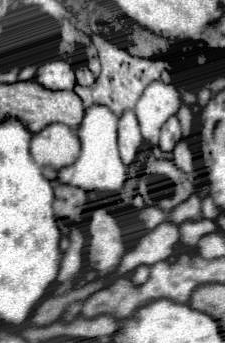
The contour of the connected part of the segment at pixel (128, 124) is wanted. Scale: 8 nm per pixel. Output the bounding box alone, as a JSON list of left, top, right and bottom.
[119,110,141,164]

